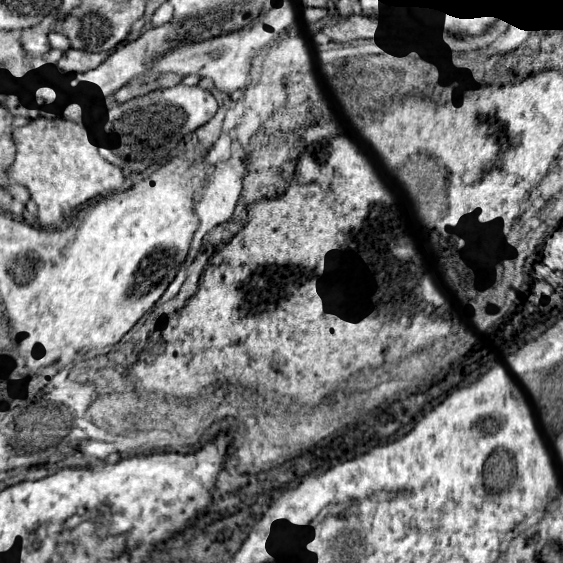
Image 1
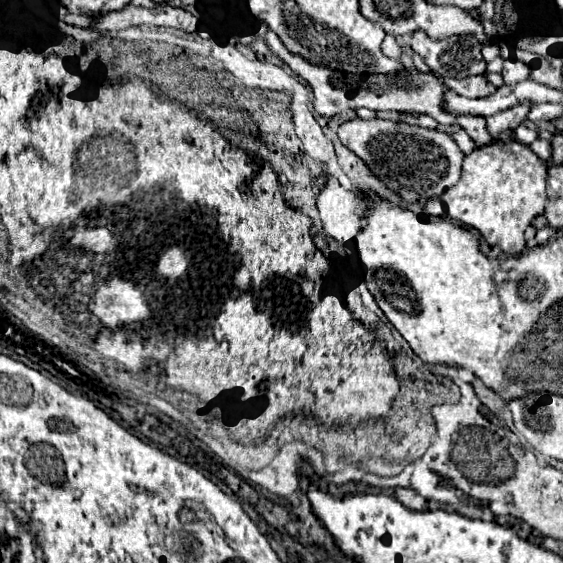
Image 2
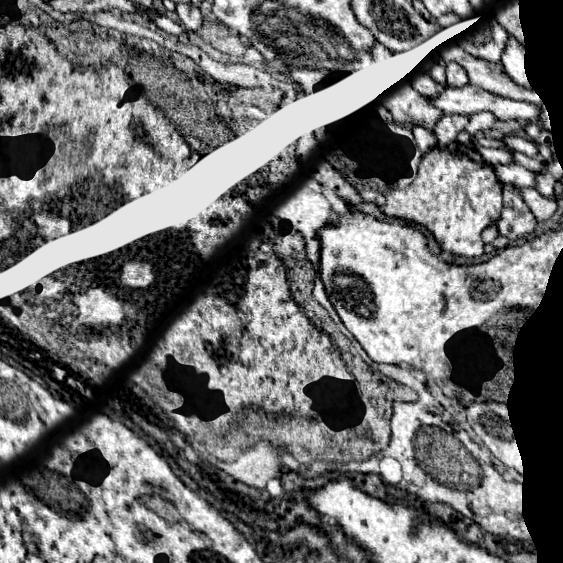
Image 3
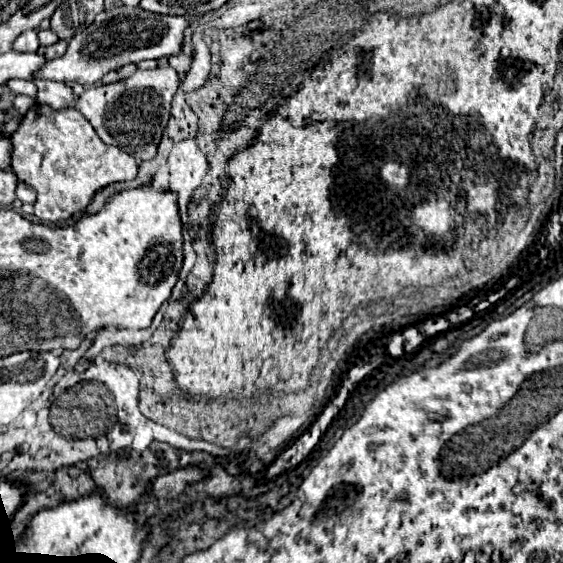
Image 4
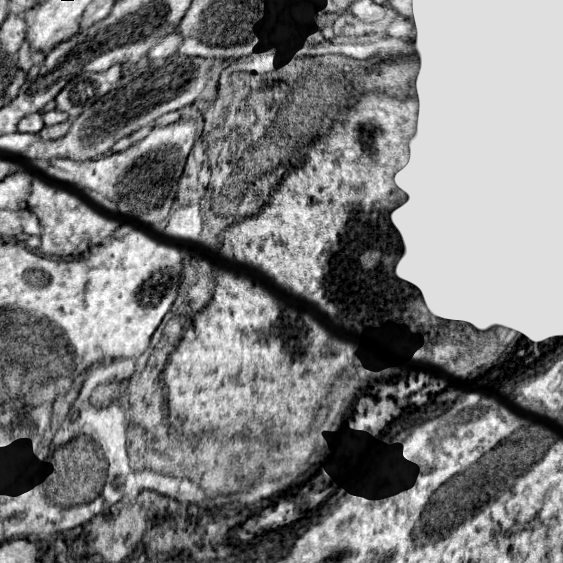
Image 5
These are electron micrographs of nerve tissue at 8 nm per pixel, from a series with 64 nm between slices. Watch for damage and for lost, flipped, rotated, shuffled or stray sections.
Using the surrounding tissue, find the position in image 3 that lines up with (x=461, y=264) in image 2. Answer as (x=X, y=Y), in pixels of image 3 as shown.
(x=417, y=262)

